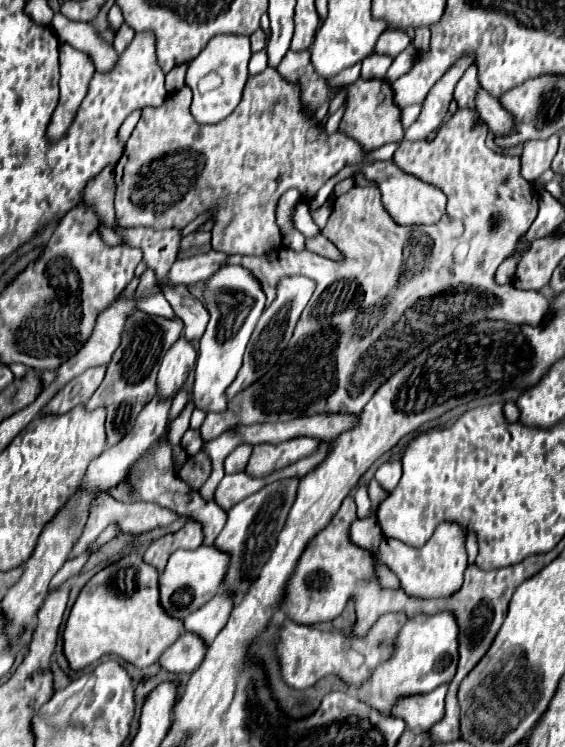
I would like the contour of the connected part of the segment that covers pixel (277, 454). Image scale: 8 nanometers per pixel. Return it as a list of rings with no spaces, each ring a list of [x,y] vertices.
[[[294,437],[282,443],[258,443],[246,465],[250,477],[264,477],[272,471],[280,471],[302,457],[312,455],[318,449],[320,439],[316,437]]]

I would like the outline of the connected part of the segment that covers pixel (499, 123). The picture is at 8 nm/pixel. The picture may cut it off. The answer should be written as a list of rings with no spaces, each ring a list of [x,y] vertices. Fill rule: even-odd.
[[[480,89],[476,97],[476,111],[486,121],[486,125],[492,129],[496,137],[506,137],[508,131],[512,131],[516,119],[512,119],[510,111],[504,111],[498,99],[490,97],[484,89]]]

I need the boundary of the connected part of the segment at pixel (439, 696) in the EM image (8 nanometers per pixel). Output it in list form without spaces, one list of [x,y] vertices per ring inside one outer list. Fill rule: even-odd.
[[[442,685],[424,695],[400,697],[392,705],[392,715],[404,719],[408,729],[428,731],[436,721],[444,717],[446,691],[448,691],[448,685]]]

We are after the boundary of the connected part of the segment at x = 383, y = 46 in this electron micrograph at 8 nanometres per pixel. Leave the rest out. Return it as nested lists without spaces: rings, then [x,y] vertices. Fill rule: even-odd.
[[[386,29],[380,35],[374,52],[396,57],[396,55],[400,55],[408,47],[408,43],[410,43],[410,37],[404,31],[400,31],[400,29]]]

